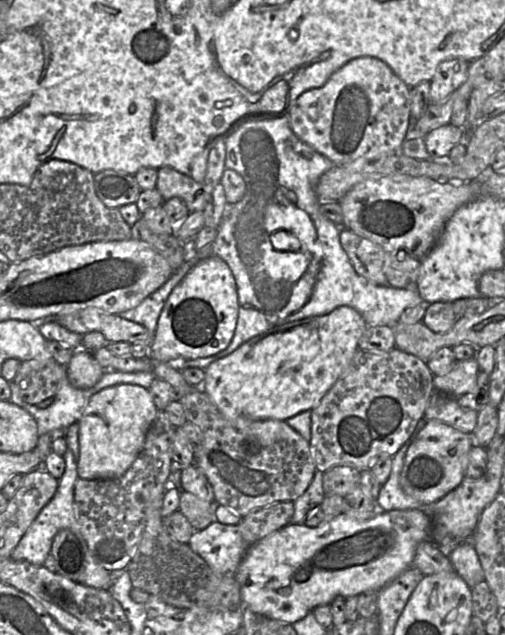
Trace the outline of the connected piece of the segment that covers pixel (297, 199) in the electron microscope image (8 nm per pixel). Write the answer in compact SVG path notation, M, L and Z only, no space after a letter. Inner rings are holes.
M287 115L249 118L226 137L225 144L225 167L237 171L243 177L246 183L244 196L235 204L229 204L223 215L217 237L210 247L199 252L193 249L191 253L188 253L186 250L186 261L161 287L146 297L137 307L119 314L121 318L140 324L151 333L155 333L160 313L168 296L197 262L209 255L214 255L228 264L235 278L239 302L237 325L230 344L213 356L192 360L171 360L168 364L172 368L179 371L190 367L204 370L211 363L234 352L251 338L291 322L328 314L340 306L349 306L358 311L368 326L394 326L400 320L404 310L423 301L417 285L407 288L376 285L355 271L339 240L341 227L322 214L321 201L315 192L320 176L334 164L294 134ZM279 230L293 234L299 241L299 249L275 249L271 243L271 236Z

